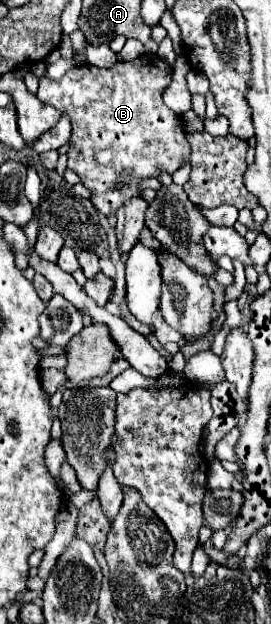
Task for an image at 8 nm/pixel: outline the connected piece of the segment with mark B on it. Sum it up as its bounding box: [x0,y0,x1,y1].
[37,53,191,215]

